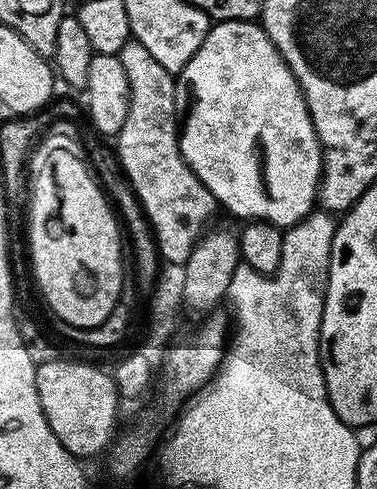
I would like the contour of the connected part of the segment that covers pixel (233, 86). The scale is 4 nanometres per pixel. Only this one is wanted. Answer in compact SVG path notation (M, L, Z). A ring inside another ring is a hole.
M245 19L215 22L211 26L210 32L204 37L200 49L196 49L192 61L188 61L186 68L180 72L180 79L181 82L182 79L186 82L186 91L190 94L190 108L186 111L186 119L184 115L181 120L178 144L182 150L184 161L192 169L192 173L196 173L196 177L200 177L200 181L206 186L208 193L212 193L215 204L221 210L223 207L224 210L231 211L236 218L242 219L241 221L261 221L283 229L296 225L305 215L309 215L311 211L315 210L318 183L322 180L322 152L324 148L318 141L318 134L312 125L310 110L302 95L300 85L296 81L292 69L288 69L284 57L280 57L276 45L272 45L266 30L257 22Z

